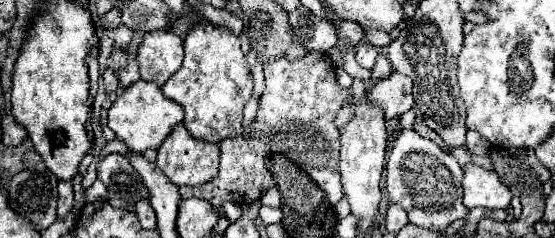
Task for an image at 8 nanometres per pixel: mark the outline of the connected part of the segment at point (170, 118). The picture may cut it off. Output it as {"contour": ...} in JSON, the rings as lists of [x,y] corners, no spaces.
{"contour":[[[137,81],[117,97],[117,101],[109,109],[109,129],[115,133],[119,141],[127,145],[131,153],[145,153],[147,149],[159,149],[165,137],[173,131],[177,123],[183,119],[183,109],[175,101],[167,99],[155,83]]]}

